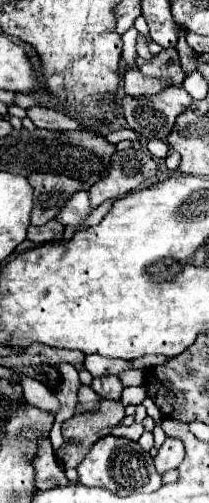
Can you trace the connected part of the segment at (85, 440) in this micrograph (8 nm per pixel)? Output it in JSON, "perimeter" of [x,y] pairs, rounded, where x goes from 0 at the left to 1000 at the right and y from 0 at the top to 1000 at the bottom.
{"perimeter":[[[474,789],[474,793],[483,793],[483,805],[464,817],[435,817],[407,825],[349,825],[330,837],[301,841],[311,881],[292,885],[292,893],[263,897],[263,905],[311,932],[368,928],[426,901],[435,885],[464,873],[522,865],[541,849],[560,849],[598,829],[598,809],[579,793],[560,797],[502,793],[502,789]]]}

